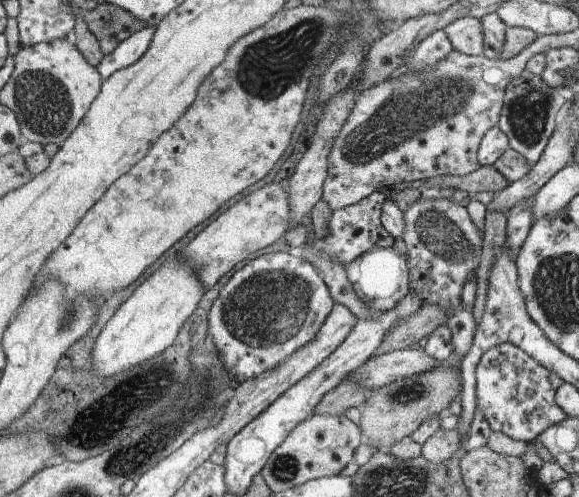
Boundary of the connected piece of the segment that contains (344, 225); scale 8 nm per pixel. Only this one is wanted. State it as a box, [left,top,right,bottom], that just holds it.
[314,188,394,267]

